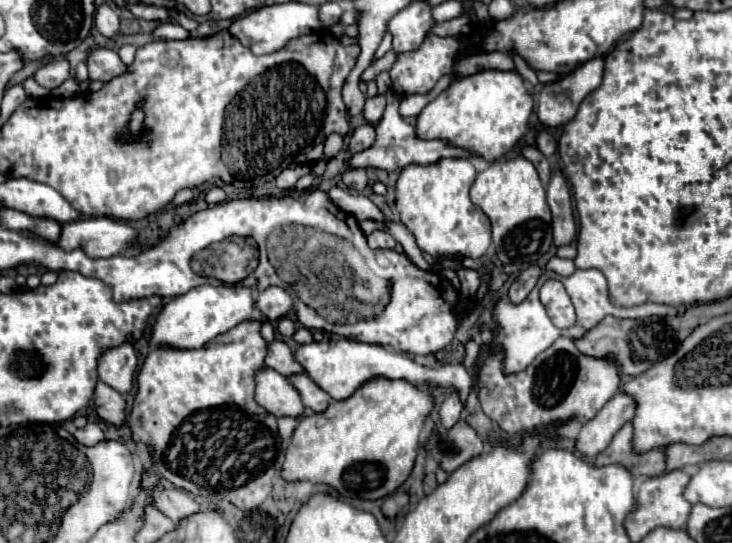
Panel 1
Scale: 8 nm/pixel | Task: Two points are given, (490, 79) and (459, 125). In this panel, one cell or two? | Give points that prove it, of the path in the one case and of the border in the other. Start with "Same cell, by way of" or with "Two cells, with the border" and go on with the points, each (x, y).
Same cell, by way of (460, 115)

